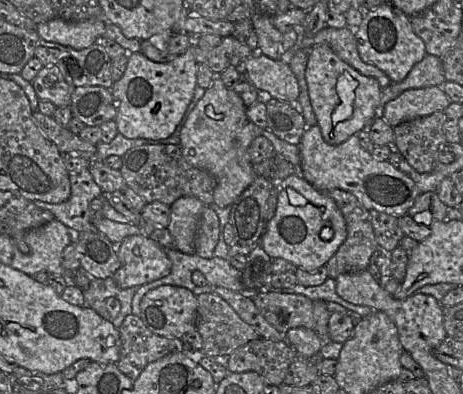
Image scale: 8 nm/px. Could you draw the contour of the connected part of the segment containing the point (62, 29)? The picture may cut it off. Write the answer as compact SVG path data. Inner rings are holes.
M104 18L76 22L53 19L38 23L36 32L46 41L56 42L74 50L82 50L103 36L106 29L105 24Z

